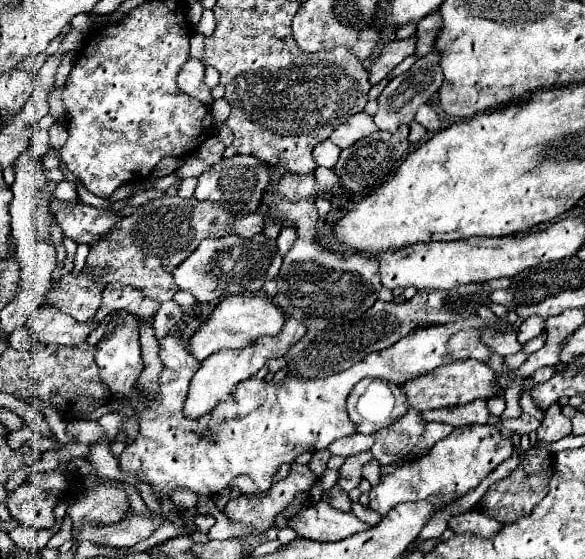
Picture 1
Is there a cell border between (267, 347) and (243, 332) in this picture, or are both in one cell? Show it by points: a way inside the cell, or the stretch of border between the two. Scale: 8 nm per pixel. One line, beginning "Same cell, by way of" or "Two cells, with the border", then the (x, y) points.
Two cells, with the border (202, 361), (207, 360), (216, 352), (241, 350), (246, 346), (256, 343), (260, 338), (277, 336), (280, 334), (281, 329), (284, 329), (287, 317)

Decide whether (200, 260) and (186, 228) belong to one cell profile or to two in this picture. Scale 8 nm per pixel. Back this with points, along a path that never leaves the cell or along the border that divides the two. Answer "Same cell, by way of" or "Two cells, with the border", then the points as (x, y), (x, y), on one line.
Two cells, with the border (179, 290), (173, 281), (171, 273), (193, 251), (197, 250), (203, 239), (221, 238), (231, 233)

